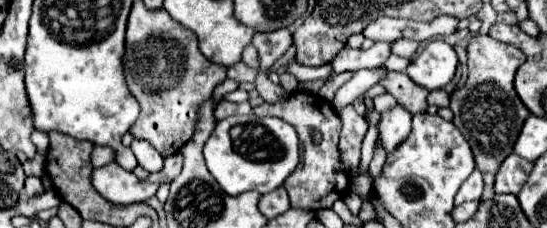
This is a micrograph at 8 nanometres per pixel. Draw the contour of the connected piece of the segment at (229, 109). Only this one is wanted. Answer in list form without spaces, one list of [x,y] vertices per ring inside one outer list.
[[[223,100],[223,102],[217,104],[217,108],[215,108],[215,118],[221,120],[221,118],[229,118],[229,116],[233,116],[233,114],[249,114],[249,112],[251,112],[249,102],[235,104],[235,102],[227,102],[227,100]]]

